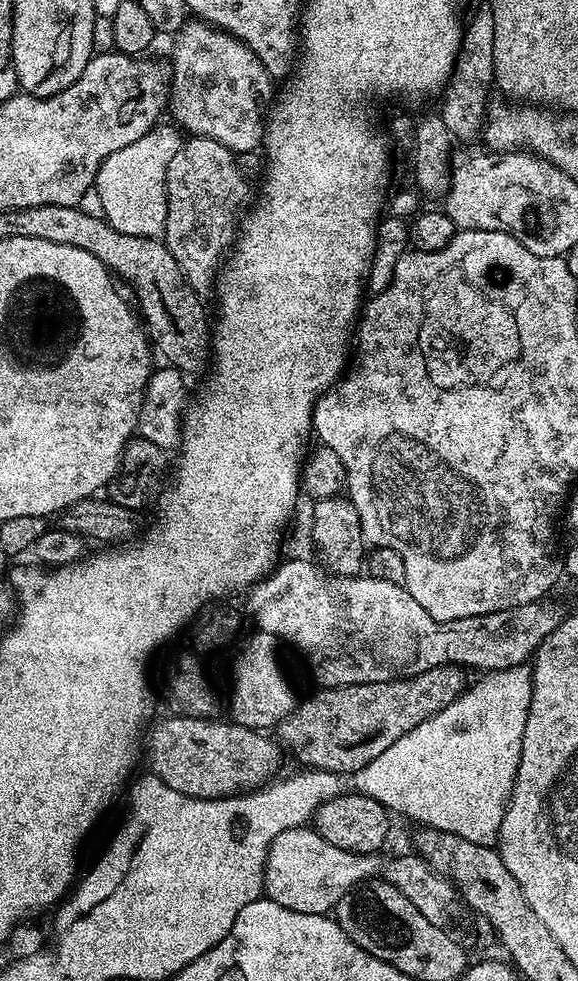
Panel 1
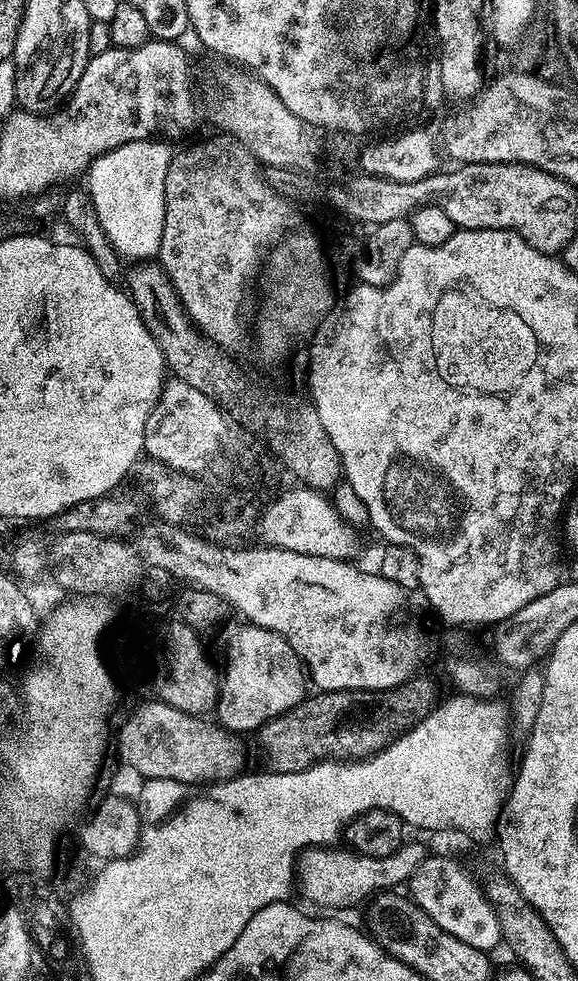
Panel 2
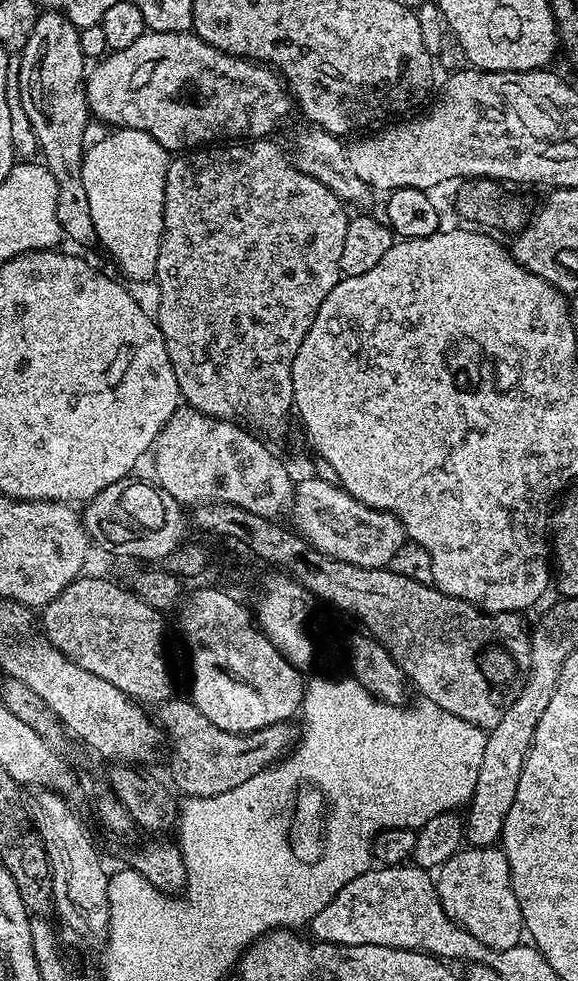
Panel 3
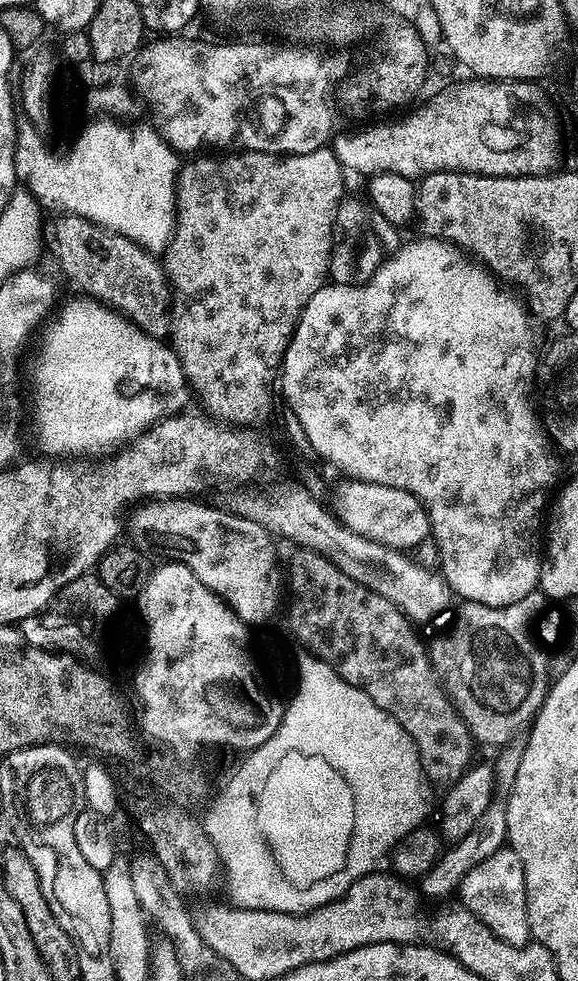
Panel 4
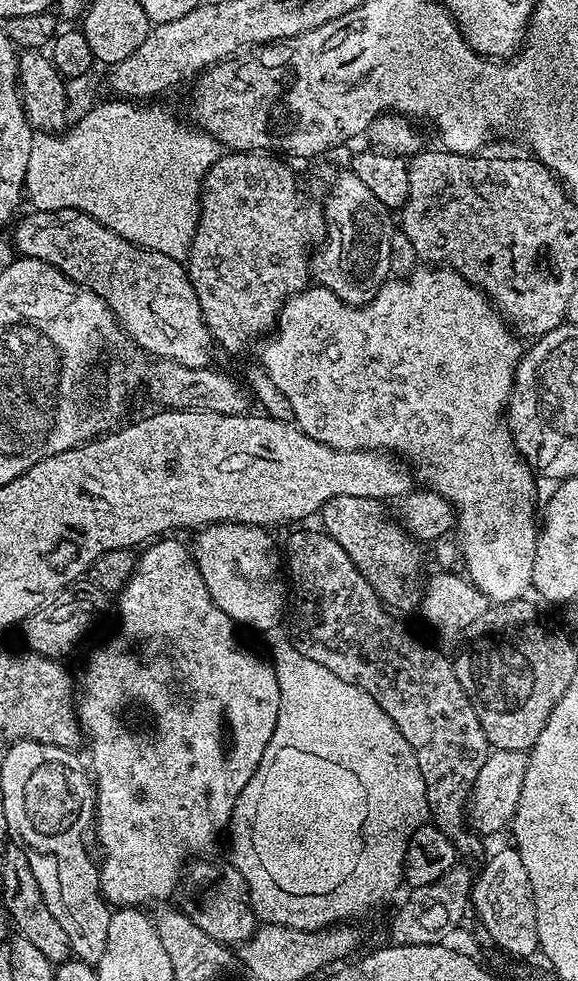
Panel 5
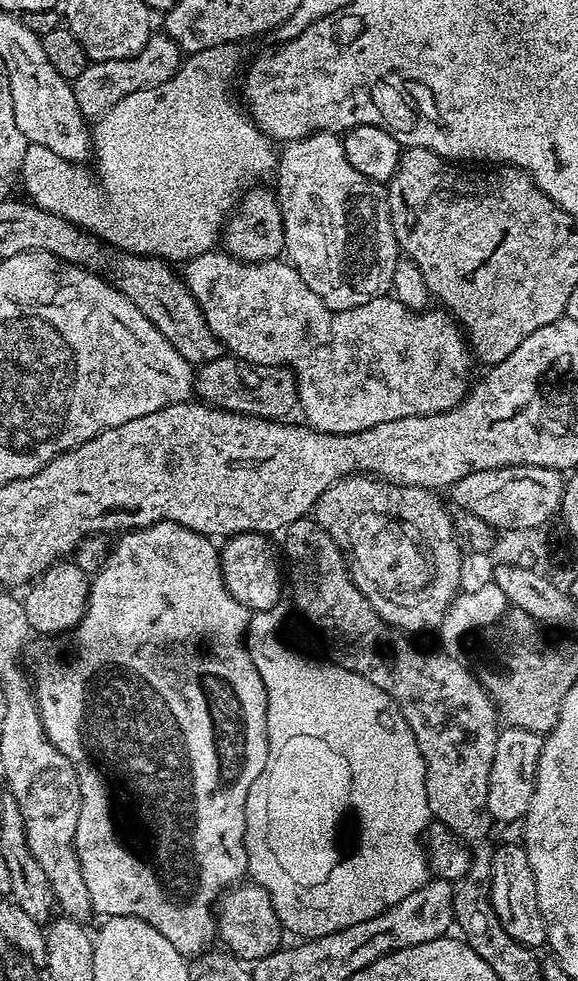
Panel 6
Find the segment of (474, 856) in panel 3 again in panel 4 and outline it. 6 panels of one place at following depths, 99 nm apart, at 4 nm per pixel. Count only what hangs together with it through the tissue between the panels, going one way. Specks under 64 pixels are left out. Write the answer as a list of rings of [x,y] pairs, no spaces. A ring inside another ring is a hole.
[[[510,847],[499,848],[490,858],[466,873],[460,880],[459,903],[470,909],[498,938],[510,946],[529,943],[528,915],[526,914],[526,886],[522,862]]]

